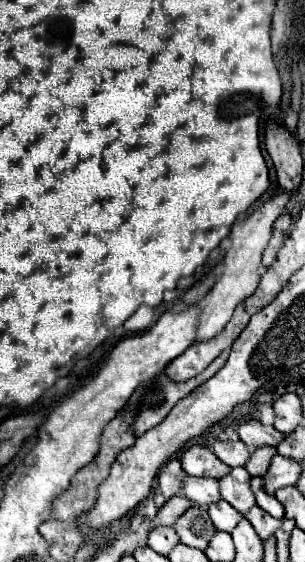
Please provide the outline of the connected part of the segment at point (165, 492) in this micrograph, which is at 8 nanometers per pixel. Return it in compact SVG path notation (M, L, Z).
M174 458L170 460L158 474L158 486L154 492L154 502L158 508L162 508L172 496L176 496L182 488L182 482L186 478L186 472L182 470L180 462Z

